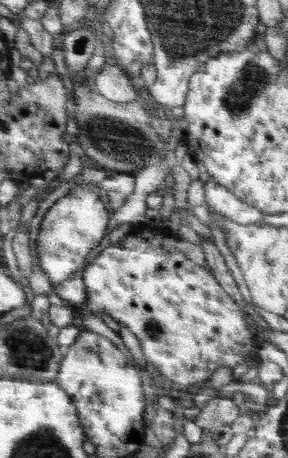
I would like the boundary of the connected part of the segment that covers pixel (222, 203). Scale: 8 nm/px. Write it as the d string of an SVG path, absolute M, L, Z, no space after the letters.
M210 180L205 183L205 201L209 210L214 210L228 220L234 220L247 226L251 223L263 222L264 214L261 210L242 202L235 197L227 187Z

